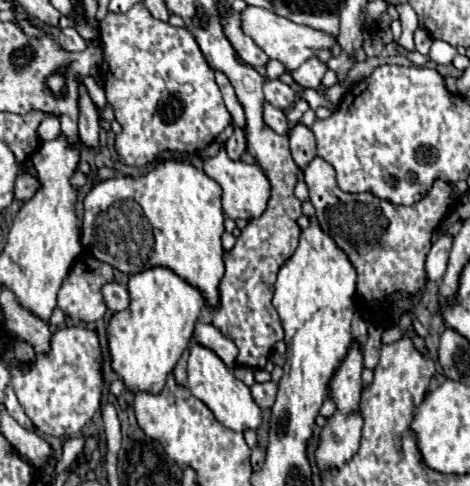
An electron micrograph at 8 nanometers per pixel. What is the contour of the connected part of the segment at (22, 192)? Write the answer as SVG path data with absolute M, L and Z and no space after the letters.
M22 172L18 178L16 178L16 188L14 188L14 198L16 200L30 200L32 194L38 190L38 180L34 176L30 176L28 172Z

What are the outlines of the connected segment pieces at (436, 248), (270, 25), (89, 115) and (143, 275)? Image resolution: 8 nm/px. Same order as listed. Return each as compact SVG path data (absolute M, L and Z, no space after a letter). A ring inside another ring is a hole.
M442 234L432 244L432 250L426 256L426 276L428 276L428 280L440 280L444 276L446 266L448 266L448 254L450 254L450 248L452 248L452 240L454 240L454 236Z
M248 6L242 12L242 30L244 34L248 34L270 58L280 60L286 70L294 70L298 68L302 62L310 60L312 56L320 58L322 62L328 62L332 58L332 48L336 46L336 36L324 32L324 30L316 30L310 26L302 26L302 24L294 24L288 18L276 16L270 10L264 8L256 8L256 6Z
M80 82L80 116L78 116L78 134L84 146L98 146L100 118L94 102L88 96L86 86Z
M154 266L144 272L138 272L130 276L128 282L128 292L130 292L130 308L124 312L116 312L110 320L108 332L110 332L110 358L112 358L112 368L124 378L126 388L132 392L150 392L158 394L164 388L166 376L174 370L176 362L180 360L182 352L190 344L190 336L194 332L194 324L206 304L202 292L188 284L184 278L180 278L174 270L164 268L164 266Z

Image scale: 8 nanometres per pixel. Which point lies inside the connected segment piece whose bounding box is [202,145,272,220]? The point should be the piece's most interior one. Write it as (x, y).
(245, 190)

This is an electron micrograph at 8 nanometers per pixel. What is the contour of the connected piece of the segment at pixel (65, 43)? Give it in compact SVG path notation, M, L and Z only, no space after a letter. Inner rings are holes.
M64 28L64 30L60 30L58 42L60 42L60 46L62 46L64 50L68 50L68 52L82 52L82 50L88 46L88 42L86 42L74 28Z

